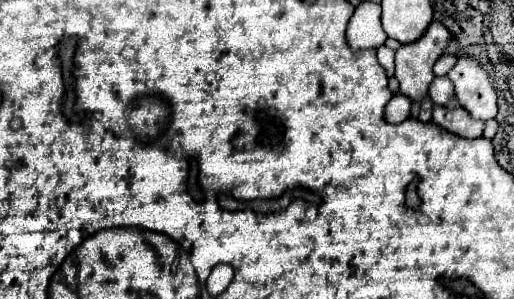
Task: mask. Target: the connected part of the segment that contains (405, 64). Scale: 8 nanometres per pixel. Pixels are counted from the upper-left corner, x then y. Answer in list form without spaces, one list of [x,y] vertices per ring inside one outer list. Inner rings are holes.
[[[434,21],[418,41],[400,45],[396,53],[396,79],[406,97],[416,103],[422,103],[422,99],[428,97],[428,87],[434,79],[432,67],[448,47],[450,39],[450,31]]]

